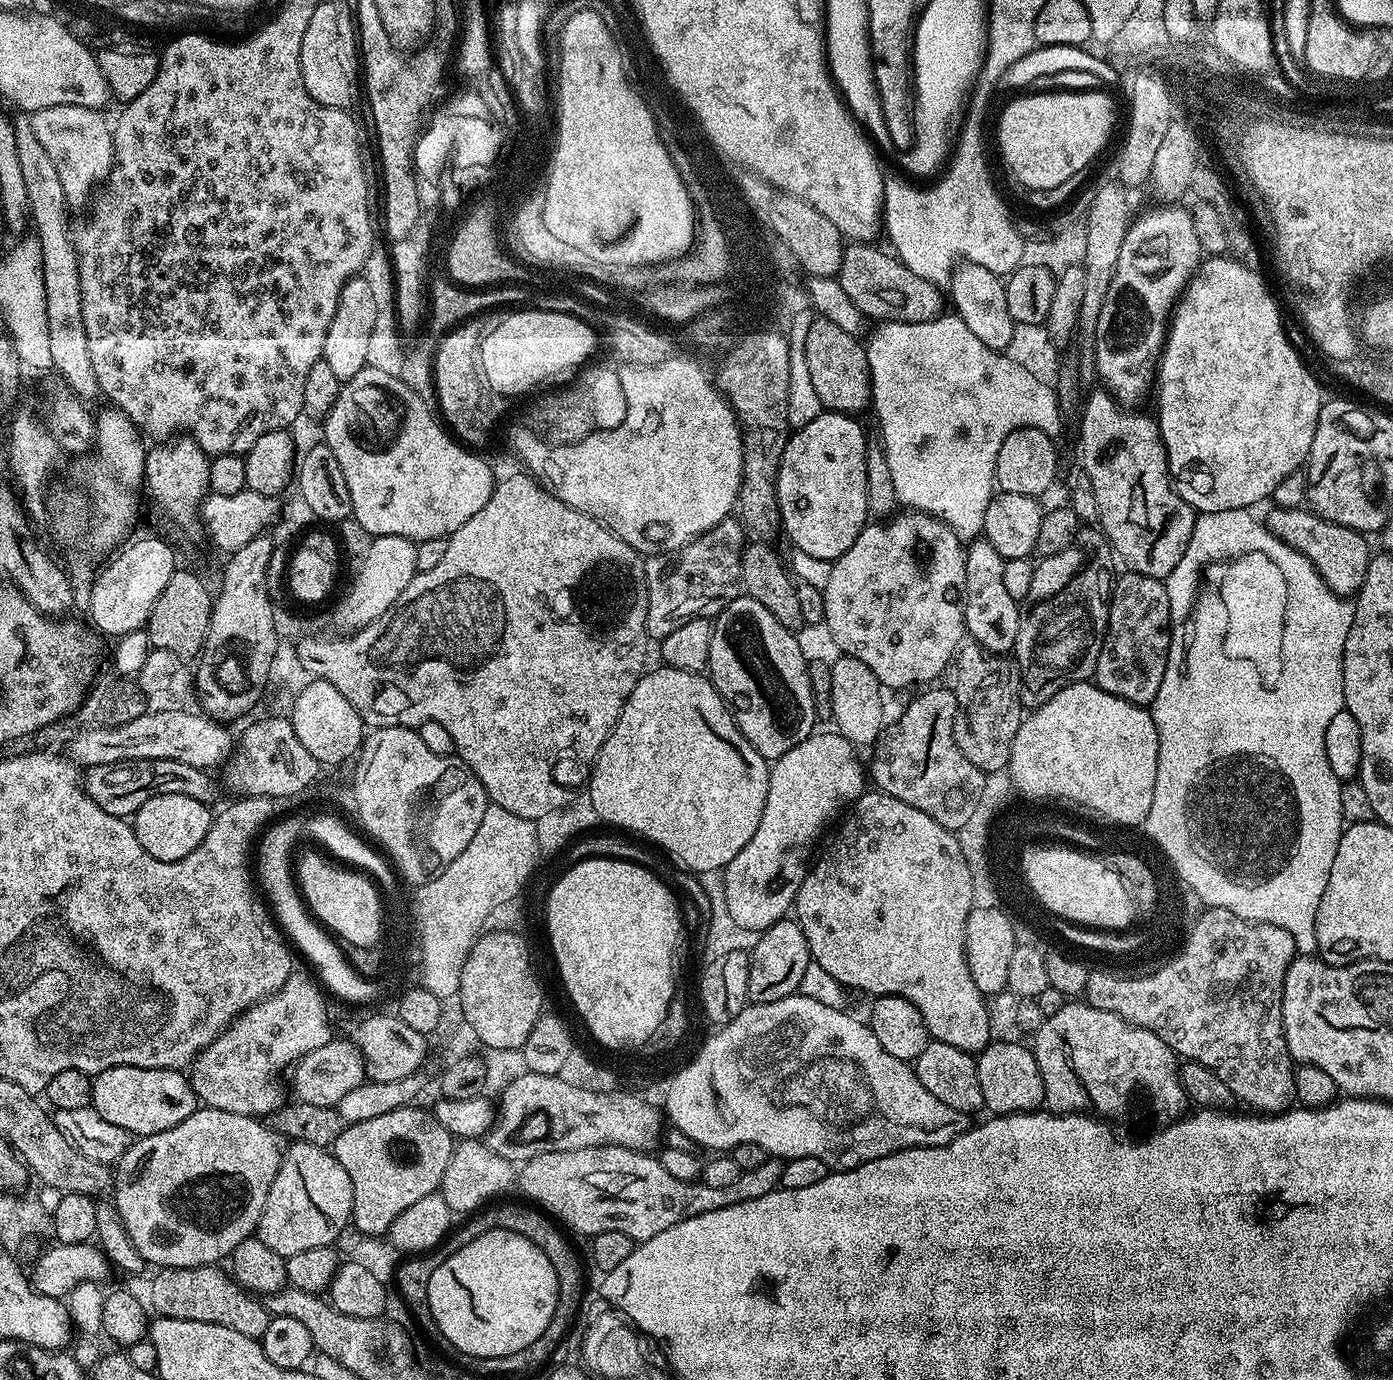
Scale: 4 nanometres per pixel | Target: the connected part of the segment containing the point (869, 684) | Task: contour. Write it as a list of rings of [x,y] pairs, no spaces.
[[[843,654],[837,655],[837,657],[837,660],[831,661],[832,673],[830,674],[830,700],[835,731],[839,735],[845,736],[853,746],[861,746],[860,744],[875,745],[886,727],[886,719],[884,720],[885,693],[880,687],[878,678],[874,678],[874,670],[870,670],[870,666],[866,666],[866,662]]]

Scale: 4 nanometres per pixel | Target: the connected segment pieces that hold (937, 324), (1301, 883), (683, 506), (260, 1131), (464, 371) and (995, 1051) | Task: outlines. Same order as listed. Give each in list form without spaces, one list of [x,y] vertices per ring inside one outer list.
[[[941,314],[920,324],[880,322],[873,328],[872,337],[866,340],[872,377],[870,404],[876,407],[884,431],[882,447],[890,462],[896,499],[905,509],[929,512],[945,520],[961,541],[971,542],[984,527],[984,511],[997,487],[995,463],[1007,436],[1022,427],[1036,427],[1048,436],[1059,437],[1062,413],[1055,387],[1039,383],[1007,355],[982,346],[956,314]]]
[[[1235,508],[1234,510],[1222,510],[1221,512],[1202,512],[1199,513],[1194,522],[1194,530],[1190,534],[1190,542],[1174,570],[1166,578],[1168,589],[1168,601],[1170,602],[1170,614],[1172,615],[1172,644],[1168,648],[1168,661],[1166,662],[1166,674],[1162,678],[1162,686],[1158,686],[1158,694],[1150,705],[1150,711],[1158,736],[1160,738],[1160,754],[1158,756],[1158,782],[1154,790],[1154,806],[1150,810],[1146,821],[1147,839],[1158,842],[1171,852],[1172,858],[1179,865],[1180,872],[1184,877],[1199,889],[1200,895],[1204,896],[1202,904],[1209,908],[1221,908],[1230,910],[1230,914],[1238,914],[1238,918],[1255,920],[1257,924],[1273,924],[1279,928],[1284,928],[1292,934],[1296,942],[1297,949],[1304,954],[1316,952],[1316,915],[1318,914],[1318,902],[1322,902],[1322,894],[1326,890],[1326,882],[1330,882],[1330,866],[1334,866],[1334,854],[1340,841],[1340,834],[1346,827],[1344,819],[1344,799],[1340,793],[1342,781],[1336,777],[1334,770],[1330,770],[1330,762],[1326,762],[1326,729],[1330,727],[1330,722],[1334,714],[1345,711],[1344,706],[1344,687],[1342,686],[1342,662],[1344,661],[1344,647],[1346,638],[1352,629],[1352,623],[1356,617],[1356,605],[1351,599],[1345,598],[1337,592],[1323,576],[1320,575],[1309,560],[1298,550],[1291,548],[1287,542],[1280,539],[1263,519],[1255,516],[1255,511],[1246,508]]]
[[[674,354],[660,365],[625,363],[620,368],[620,377],[622,386],[628,394],[629,409],[622,424],[616,430],[592,436],[592,440],[588,440],[588,444],[583,444],[580,448],[568,448],[564,452],[559,452],[549,464],[540,464],[539,475],[544,476],[543,487],[562,502],[566,502],[566,506],[599,520],[615,536],[620,537],[624,543],[635,548],[641,554],[675,554],[679,552],[693,540],[705,536],[711,528],[717,528],[722,521],[729,519],[740,499],[740,487],[744,478],[744,434],[740,420],[736,416],[736,411],[728,403],[727,395],[712,391],[712,388],[709,387],[708,381],[700,374],[699,368],[696,368],[699,361],[699,359],[691,357],[680,358]]]
[[[200,1106],[197,1107],[194,1114],[190,1114],[190,1118],[186,1118],[186,1122],[178,1122],[178,1126],[174,1126],[170,1130],[162,1130],[158,1134],[141,1136],[129,1146],[124,1157],[118,1161],[118,1167],[114,1172],[114,1197],[116,1196],[114,1204],[134,1246],[149,1265],[156,1264],[157,1269],[216,1266],[221,1263],[219,1260],[227,1261],[231,1257],[234,1246],[238,1246],[238,1242],[242,1242],[257,1231],[260,1215],[266,1202],[266,1194],[270,1194],[270,1186],[278,1174],[285,1151],[281,1136],[273,1128],[269,1128],[263,1119],[242,1114],[230,1114],[226,1110]]]
[[[496,314],[474,316],[439,337],[436,348],[432,374],[436,382],[438,412],[440,408],[439,415],[450,429],[451,435],[468,446],[486,443],[504,416],[506,397],[494,390],[490,382],[486,382],[486,370],[482,370],[480,357],[480,344],[484,340],[484,333],[494,330],[500,319]]]
[[[993,1039],[976,1056],[978,1086],[982,1086],[984,1108],[989,1113],[1007,1116],[1009,1112],[1030,1112],[1044,1103],[1043,1080],[1038,1070],[1036,1053],[1012,1040]]]

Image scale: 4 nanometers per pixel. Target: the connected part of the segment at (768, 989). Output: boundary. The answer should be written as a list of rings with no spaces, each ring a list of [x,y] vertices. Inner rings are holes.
[[[785,918],[764,929],[755,937],[756,945],[750,948],[748,962],[748,999],[754,1004],[778,1002],[799,989],[808,965],[813,963],[806,934],[802,934],[795,919]]]

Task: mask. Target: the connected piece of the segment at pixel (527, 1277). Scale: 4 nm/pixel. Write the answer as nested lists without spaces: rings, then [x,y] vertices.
[[[490,1230],[474,1238],[474,1242],[466,1242],[462,1250],[450,1254],[450,1258],[430,1274],[428,1283],[428,1305],[440,1334],[458,1346],[463,1354],[484,1359],[526,1350],[526,1346],[533,1344],[546,1326],[550,1326],[550,1318],[554,1318],[559,1301],[558,1278],[554,1266],[550,1266],[550,1258],[546,1258],[530,1238],[522,1238],[522,1234],[510,1230]]]

